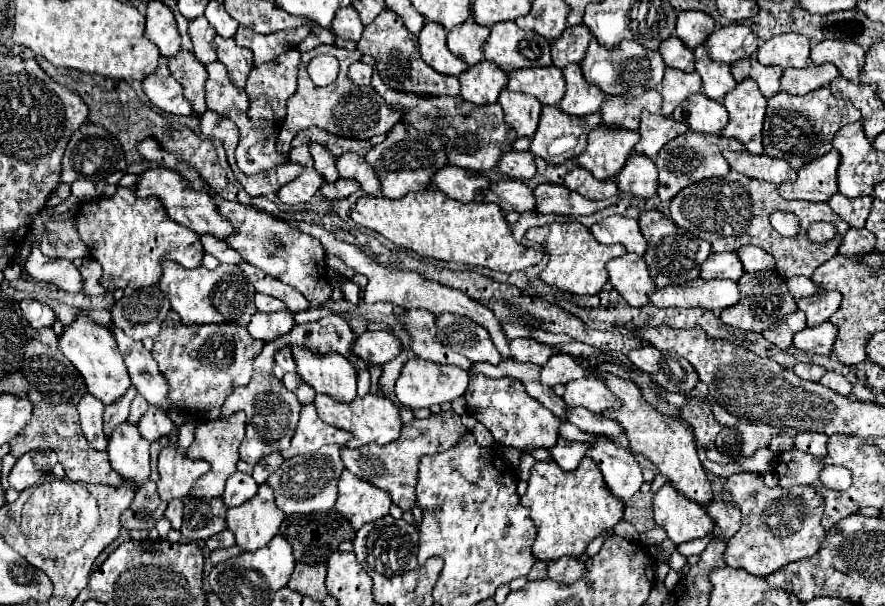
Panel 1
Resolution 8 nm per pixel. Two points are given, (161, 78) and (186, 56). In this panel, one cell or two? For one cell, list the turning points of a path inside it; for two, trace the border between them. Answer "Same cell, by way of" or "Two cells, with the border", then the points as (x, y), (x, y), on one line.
Two cells, with the border (167, 59), (168, 68), (170, 69), (172, 76), (182, 85), (184, 96), (186, 97), (186, 100), (190, 102), (190, 104), (192, 105), (193, 113)

